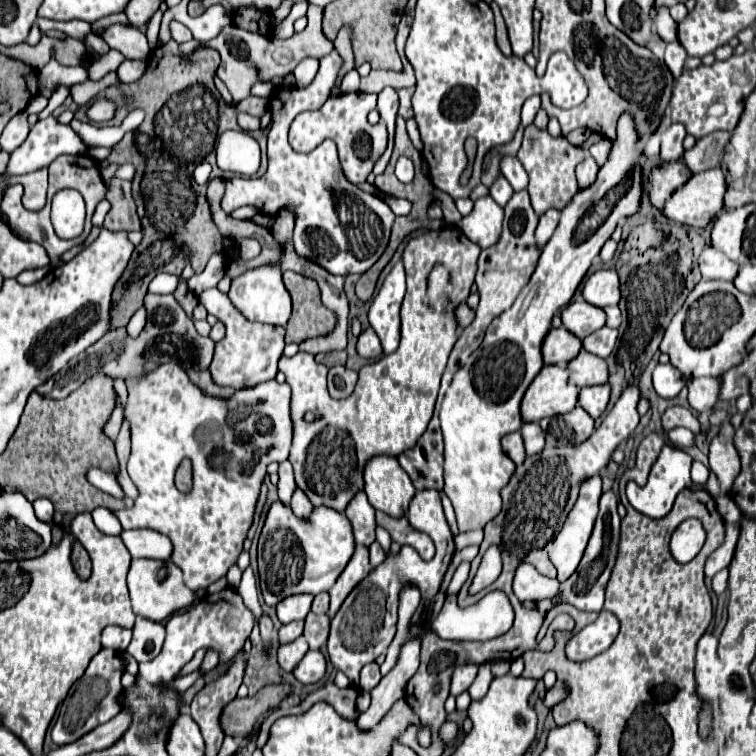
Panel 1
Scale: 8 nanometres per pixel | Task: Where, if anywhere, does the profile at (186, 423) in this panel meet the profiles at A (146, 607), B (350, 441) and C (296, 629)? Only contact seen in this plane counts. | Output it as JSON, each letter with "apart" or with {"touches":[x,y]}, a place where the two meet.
{"A":{"touches":[182,575]},"B":{"touches":[291,418]},"C":"apart"}

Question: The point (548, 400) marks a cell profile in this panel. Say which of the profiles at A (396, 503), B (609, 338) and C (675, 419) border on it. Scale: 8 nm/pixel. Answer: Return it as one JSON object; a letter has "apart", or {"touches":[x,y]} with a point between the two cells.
{"A":"apart","B":"apart","C":"apart"}

